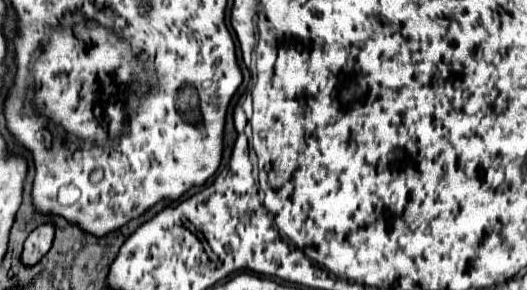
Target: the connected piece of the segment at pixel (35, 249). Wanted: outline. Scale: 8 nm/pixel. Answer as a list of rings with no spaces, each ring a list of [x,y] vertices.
[[[41,224],[37,226],[25,240],[23,252],[21,252],[21,264],[25,268],[31,268],[39,264],[39,260],[49,252],[53,242],[53,226],[51,224]]]

